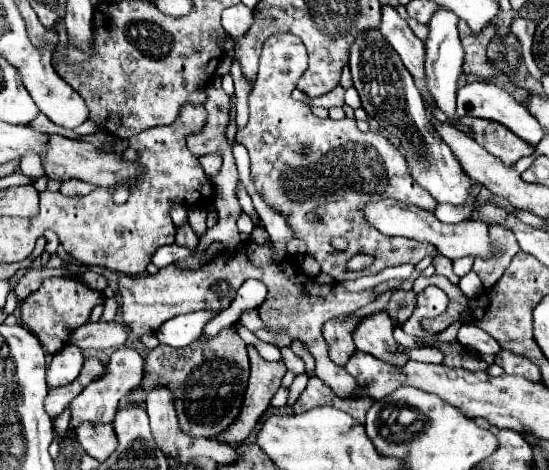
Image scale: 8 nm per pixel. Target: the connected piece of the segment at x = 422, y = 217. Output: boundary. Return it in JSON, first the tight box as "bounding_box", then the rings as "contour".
{"bounding_box":[362,199,494,259],"contour":[[[382,199],[382,201],[374,201],[374,203],[366,203],[362,207],[362,213],[364,213],[364,219],[370,225],[374,225],[380,233],[384,233],[388,237],[402,235],[408,239],[432,243],[448,259],[458,259],[458,257],[466,257],[466,255],[488,259],[494,255],[490,239],[488,239],[488,225],[478,219],[468,219],[468,221],[462,221],[456,225],[446,225],[446,223],[440,223],[434,213],[420,209],[416,205],[396,201],[396,199]]]}

